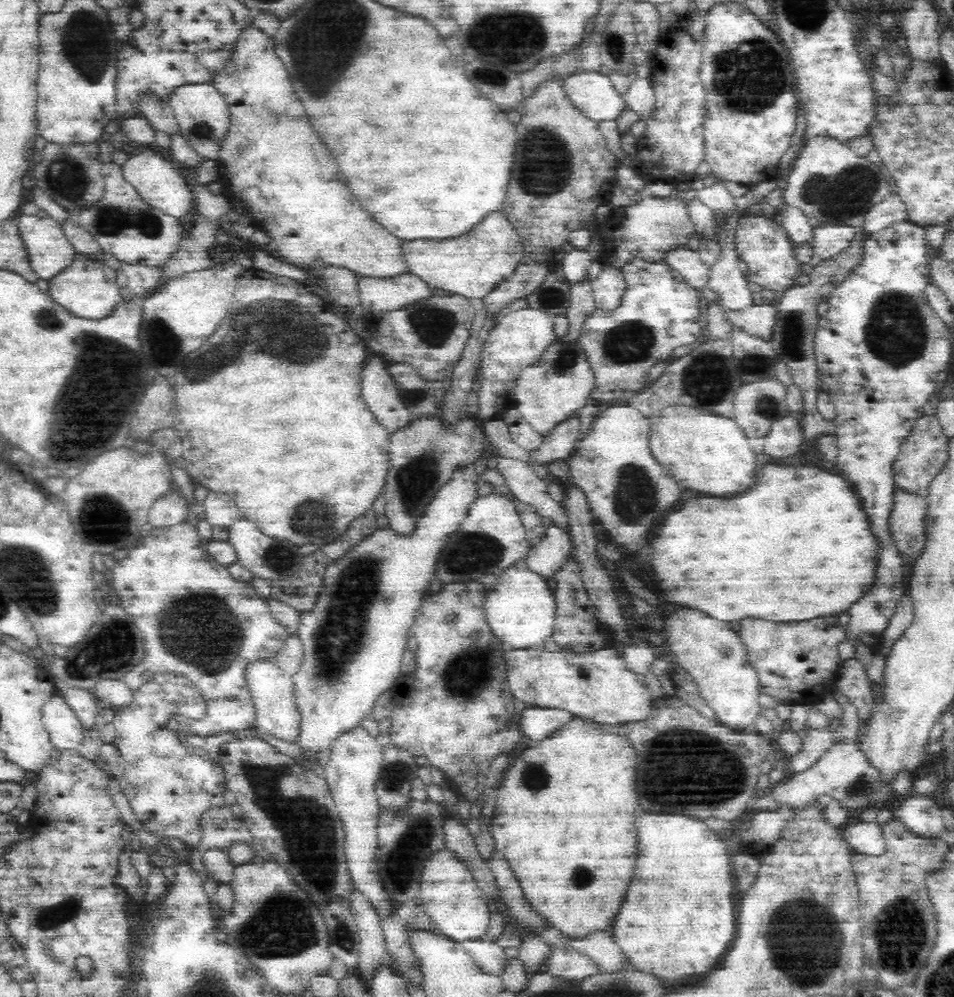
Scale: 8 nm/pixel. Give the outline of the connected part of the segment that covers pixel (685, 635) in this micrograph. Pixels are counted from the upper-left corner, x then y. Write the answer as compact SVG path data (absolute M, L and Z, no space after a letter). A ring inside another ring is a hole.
M676 610L666 614L666 636L668 646L677 661L694 677L700 694L715 710L720 720L736 726L746 726L751 730L752 724L760 714L758 697L761 692L761 682L758 669L747 657L747 646L739 635L737 628L712 620L710 616L702 616L702 612L694 610Z

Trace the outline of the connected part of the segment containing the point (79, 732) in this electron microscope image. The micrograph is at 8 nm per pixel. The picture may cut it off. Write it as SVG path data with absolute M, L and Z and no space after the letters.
M56 693L43 706L43 721L56 748L77 749L84 738L84 727L74 709Z

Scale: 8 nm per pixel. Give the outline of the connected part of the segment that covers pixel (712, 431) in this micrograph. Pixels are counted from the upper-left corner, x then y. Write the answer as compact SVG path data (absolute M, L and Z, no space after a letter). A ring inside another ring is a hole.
M683 405L667 406L660 416L652 416L648 444L654 458L678 482L680 488L698 490L708 496L728 496L754 484L755 453L750 450L746 433L732 418L700 412Z

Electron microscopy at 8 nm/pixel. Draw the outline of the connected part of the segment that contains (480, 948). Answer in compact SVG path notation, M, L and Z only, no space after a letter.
M486 937L481 939L467 939L460 942L461 946L468 952L484 972L500 974L502 964L506 960L503 947Z

